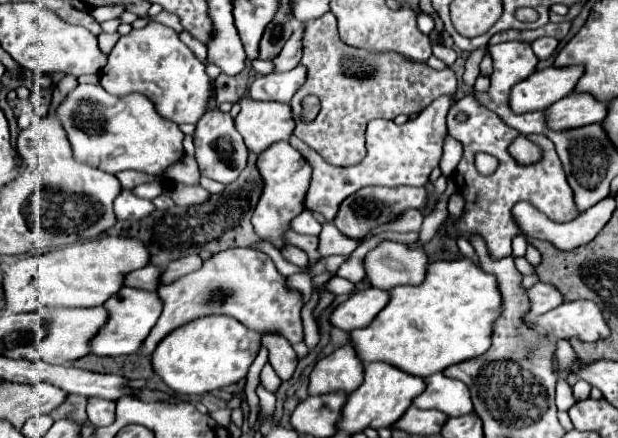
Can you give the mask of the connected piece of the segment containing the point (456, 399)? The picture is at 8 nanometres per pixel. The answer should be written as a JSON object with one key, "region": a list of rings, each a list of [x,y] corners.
{"region":[[[437,372],[427,376],[425,384],[427,384],[425,392],[413,400],[417,408],[435,408],[449,416],[475,414],[471,394],[463,382],[447,378],[445,374]]]}

